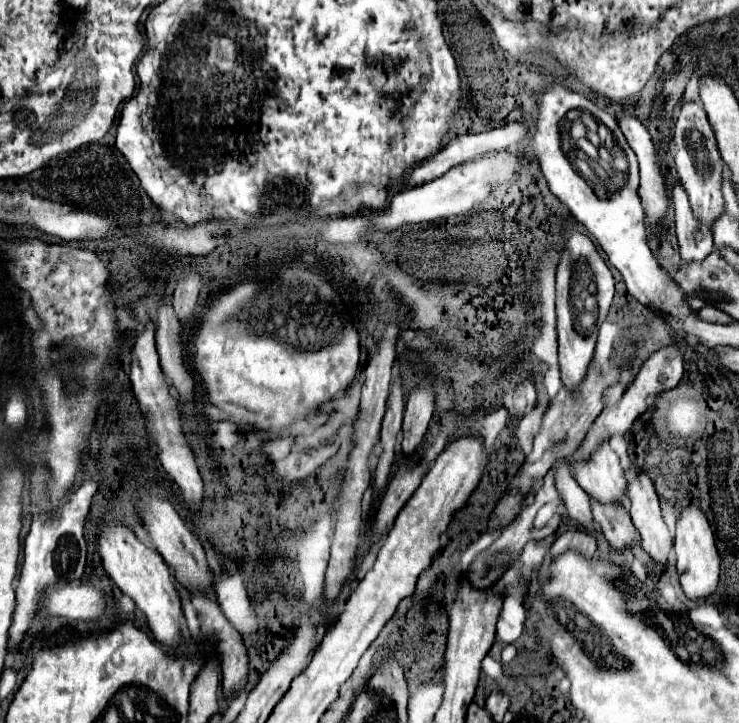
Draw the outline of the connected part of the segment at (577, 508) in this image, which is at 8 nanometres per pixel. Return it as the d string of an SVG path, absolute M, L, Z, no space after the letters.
M561 460L557 464L559 464L559 470L555 474L555 482L557 482L557 490L565 502L565 510L569 514L569 518L579 522L585 530L595 532L595 520L591 516L589 494L583 488L579 488L577 480L571 476L569 468Z

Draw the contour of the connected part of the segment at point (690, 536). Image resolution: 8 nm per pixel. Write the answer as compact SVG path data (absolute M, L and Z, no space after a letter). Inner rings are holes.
M689 506L681 512L681 518L677 520L677 534L675 534L675 552L677 552L677 572L681 576L683 592L689 600L701 602L703 598L709 598L717 592L719 586L719 552L715 548L715 536L713 530L705 518L705 514L697 506Z

